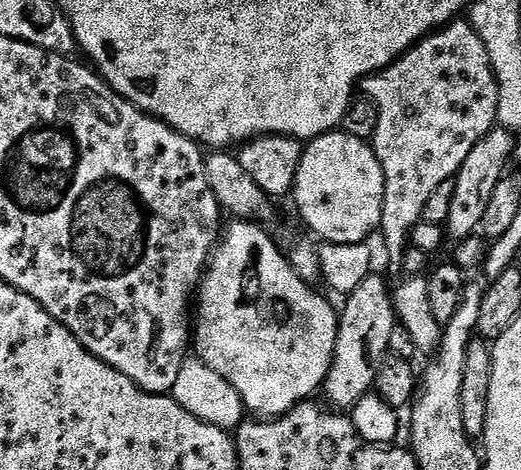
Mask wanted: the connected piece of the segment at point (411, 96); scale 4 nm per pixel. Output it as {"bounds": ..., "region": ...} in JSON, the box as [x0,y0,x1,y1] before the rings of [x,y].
{"bounds":[362,20,498,268],"region":[[[453,20],[411,46],[408,51],[384,70],[371,74],[362,83],[363,97],[369,98],[379,108],[378,128],[370,139],[370,145],[382,164],[384,173],[384,199],[379,233],[384,234],[384,246],[388,249],[388,262],[393,268],[402,264],[404,251],[410,245],[412,229],[420,225],[424,217],[426,200],[438,192],[438,184],[455,179],[462,168],[462,160],[470,156],[470,148],[482,140],[482,136],[497,125],[498,90],[492,72],[486,46],[466,20]]]}

